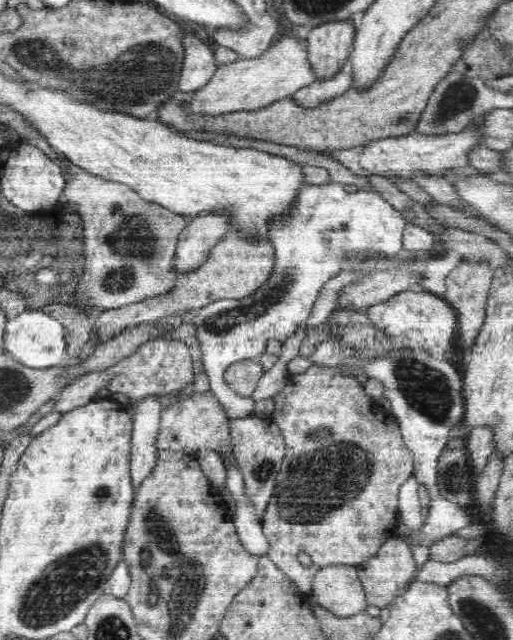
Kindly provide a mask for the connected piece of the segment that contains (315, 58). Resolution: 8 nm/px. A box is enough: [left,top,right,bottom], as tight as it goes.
[307,19,356,81]

